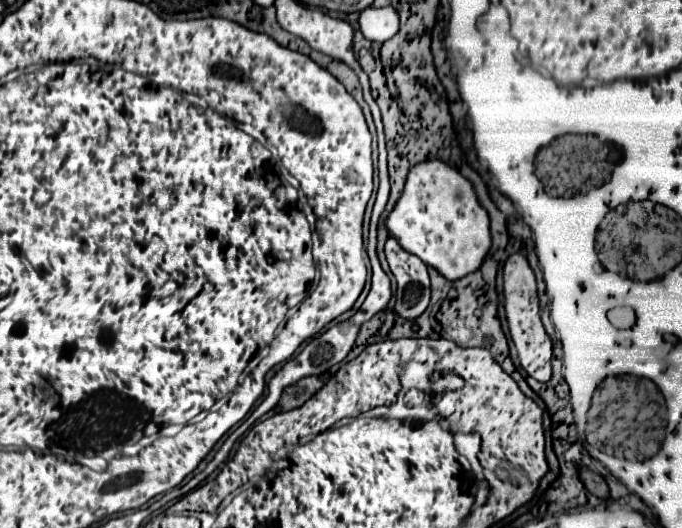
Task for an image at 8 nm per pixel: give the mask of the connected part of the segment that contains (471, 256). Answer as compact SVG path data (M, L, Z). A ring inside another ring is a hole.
M439 159L411 167L403 195L387 219L387 229L405 251L421 257L449 281L479 269L491 247L489 217L479 205L471 181Z

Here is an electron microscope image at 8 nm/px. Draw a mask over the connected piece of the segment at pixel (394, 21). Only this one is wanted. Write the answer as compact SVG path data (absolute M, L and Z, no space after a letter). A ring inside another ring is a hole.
M367 7L365 11L359 13L357 21L363 37L377 43L391 39L399 29L399 17L393 7L381 7L381 9Z

